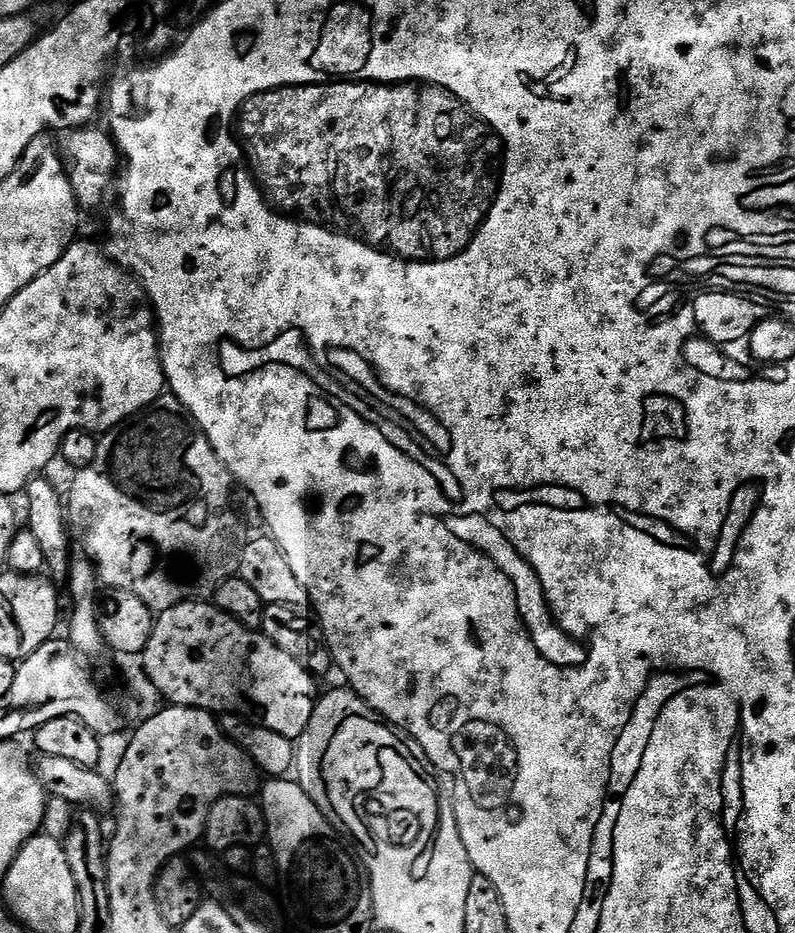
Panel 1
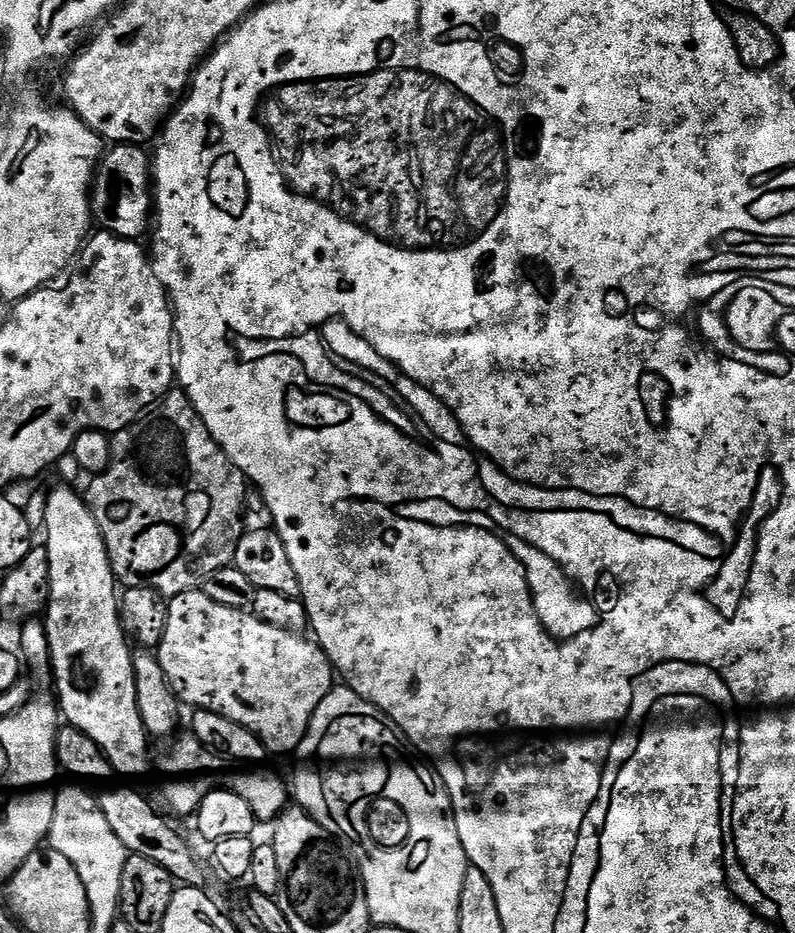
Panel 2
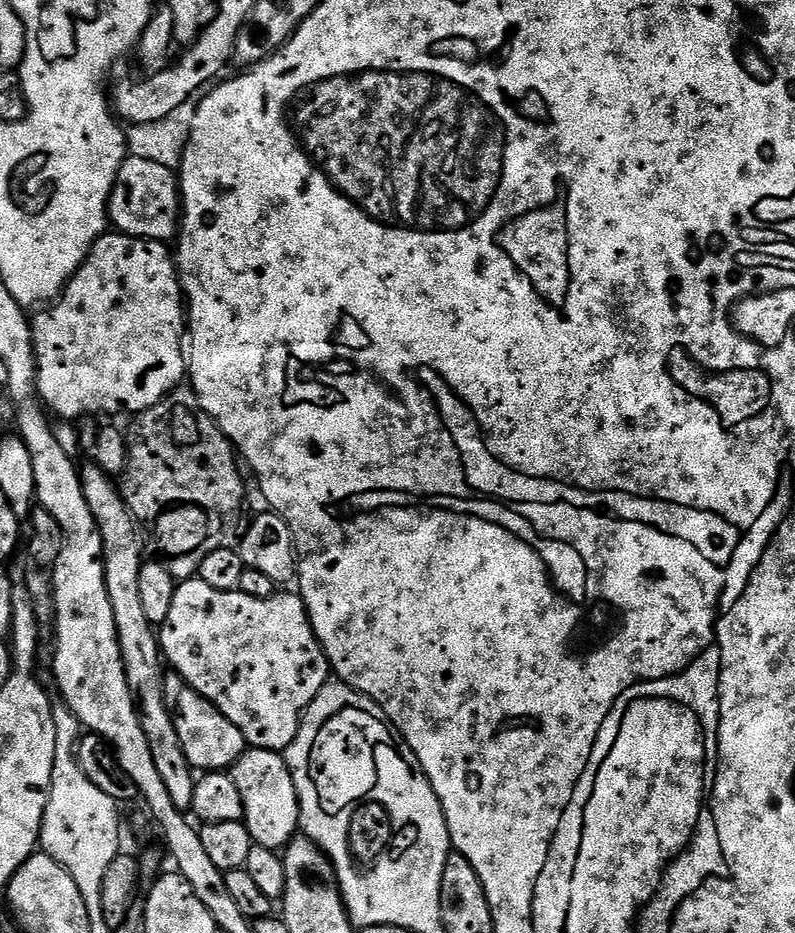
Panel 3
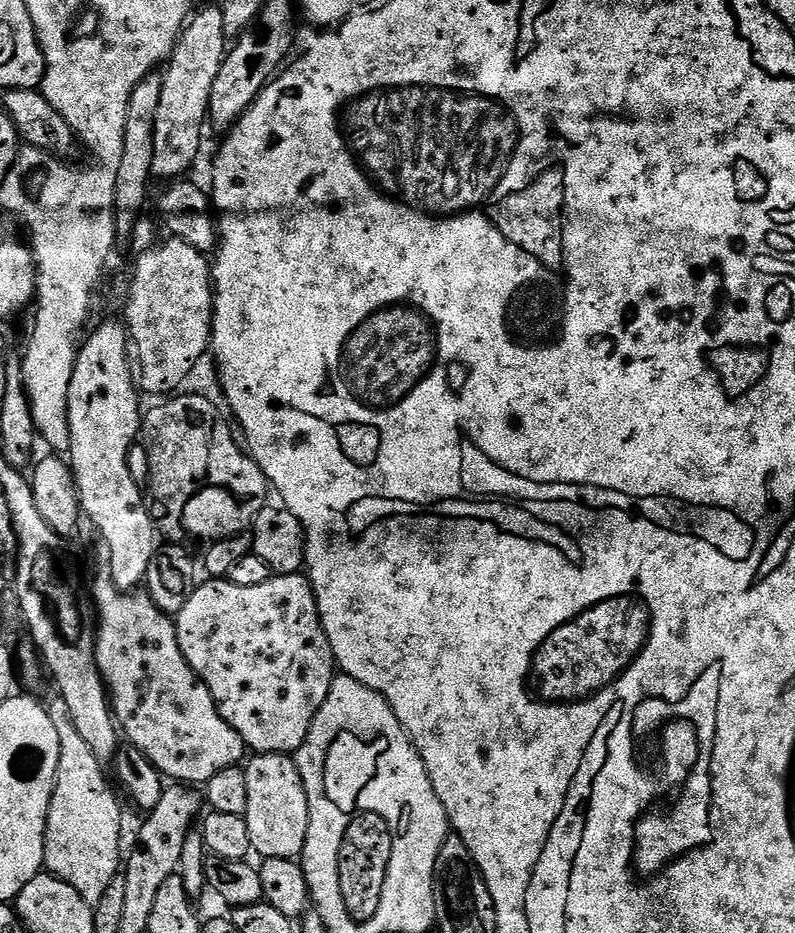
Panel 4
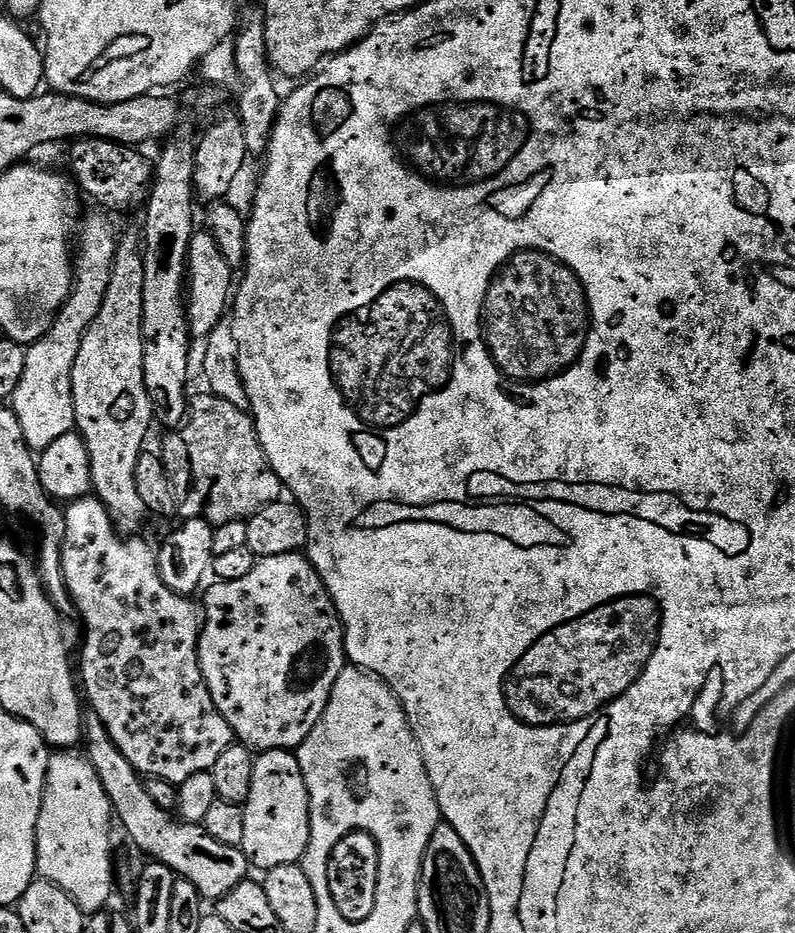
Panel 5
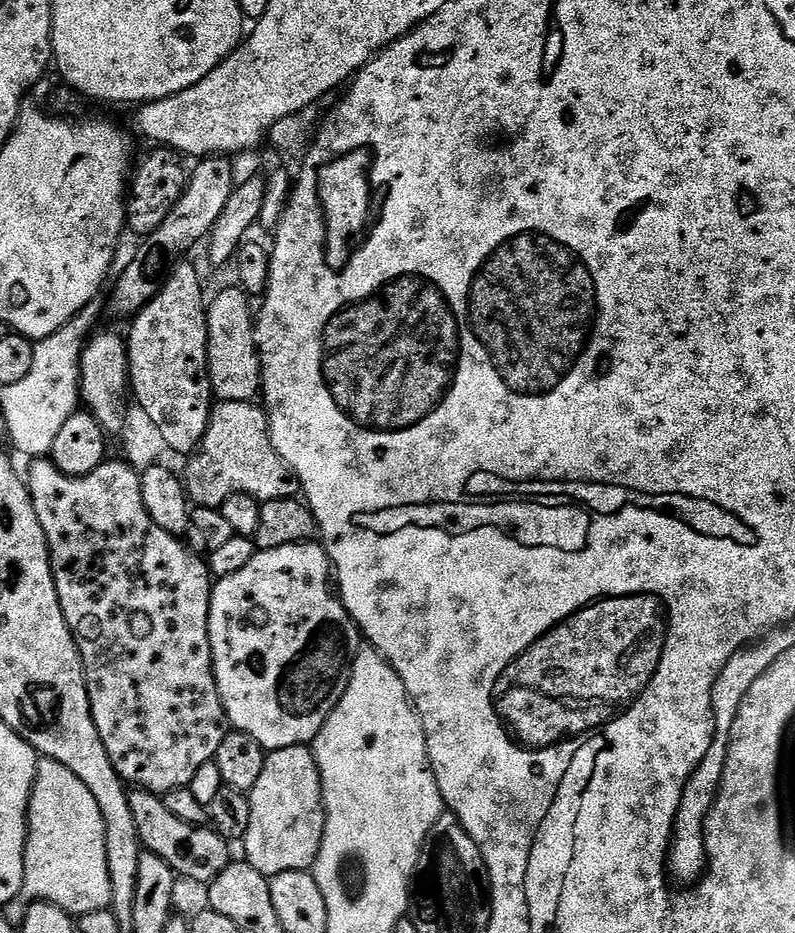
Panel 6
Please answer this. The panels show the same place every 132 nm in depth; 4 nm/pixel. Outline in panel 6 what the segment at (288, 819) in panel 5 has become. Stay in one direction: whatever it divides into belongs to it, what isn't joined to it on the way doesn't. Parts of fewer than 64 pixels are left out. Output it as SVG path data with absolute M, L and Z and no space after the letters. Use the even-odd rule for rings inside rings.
M299 744L268 752L258 783L247 793L250 826L242 841L243 859L266 877L306 872L318 858L324 837L324 795L311 747Z

